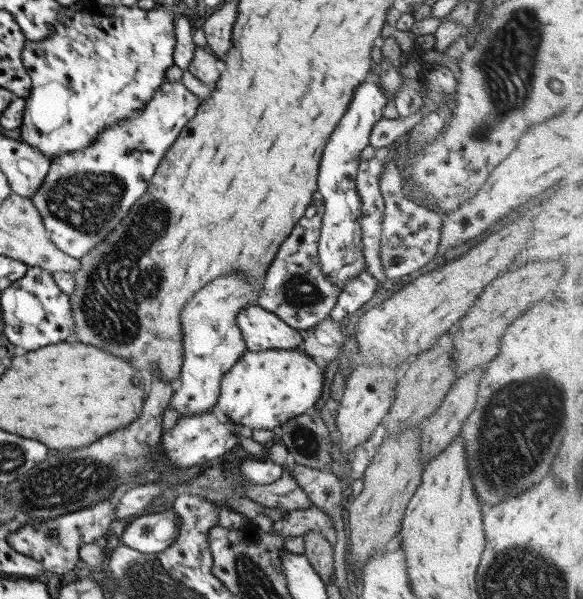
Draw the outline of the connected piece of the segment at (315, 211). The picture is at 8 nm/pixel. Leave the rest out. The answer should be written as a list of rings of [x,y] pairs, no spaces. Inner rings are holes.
[[[315,191],[312,195],[311,202],[291,229],[290,234],[280,244],[276,255],[265,272],[264,281],[255,301],[255,305],[260,306],[263,310],[267,310],[267,312],[272,312],[287,324],[287,326],[297,330],[313,328],[318,322],[321,322],[321,320],[327,317],[330,308],[336,303],[337,295],[341,292],[341,288],[330,284],[324,277],[317,258],[318,236],[323,211],[324,202],[322,196]]]

